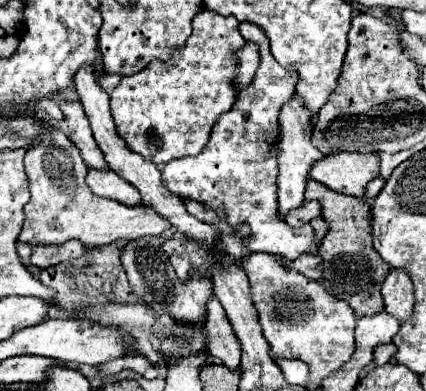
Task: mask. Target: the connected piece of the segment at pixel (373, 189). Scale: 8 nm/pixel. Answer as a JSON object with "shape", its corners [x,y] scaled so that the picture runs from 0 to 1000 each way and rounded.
{"shape":[[[883,453],[873,468],[864,468],[864,494],[854,494],[854,504],[845,509],[845,514],[854,514],[854,519],[869,519],[887,494],[892,494],[892,483],[901,478],[901,458],[892,458],[892,453]]]}

